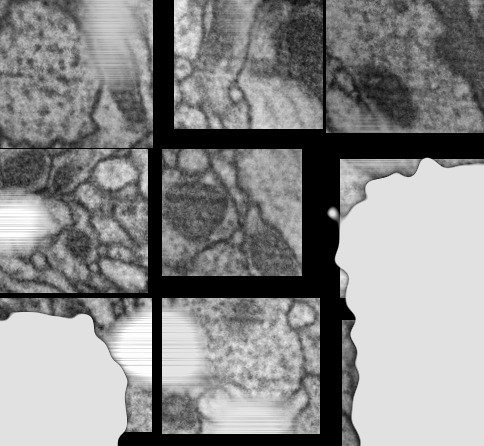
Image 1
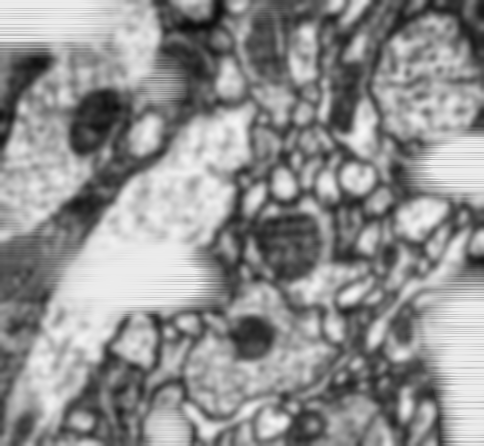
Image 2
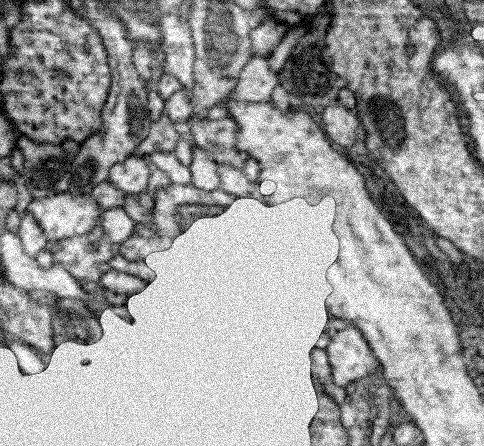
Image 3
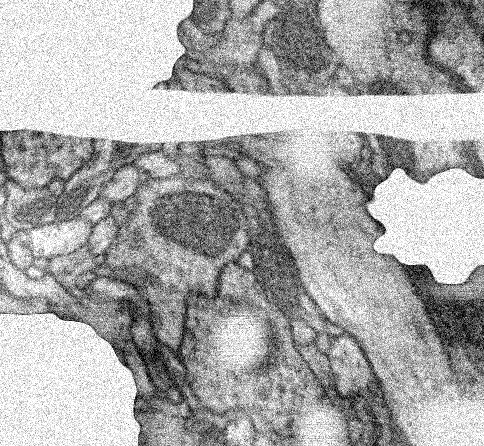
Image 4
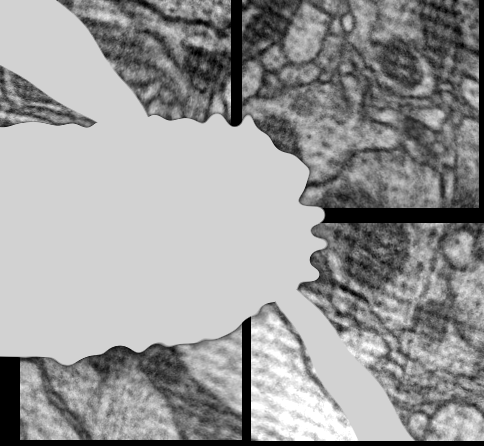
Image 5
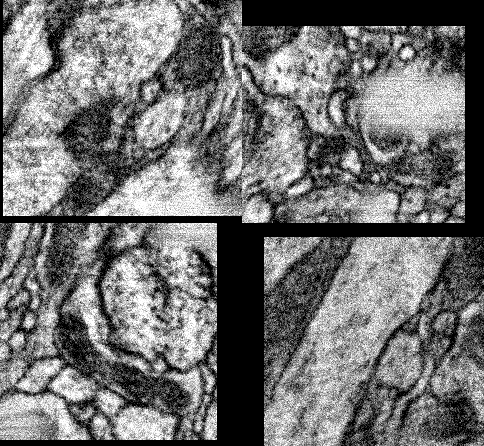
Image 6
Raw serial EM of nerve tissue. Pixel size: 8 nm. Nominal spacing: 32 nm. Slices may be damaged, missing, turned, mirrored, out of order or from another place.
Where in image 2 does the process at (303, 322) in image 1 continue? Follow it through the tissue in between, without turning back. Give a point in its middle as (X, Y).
(189, 323)

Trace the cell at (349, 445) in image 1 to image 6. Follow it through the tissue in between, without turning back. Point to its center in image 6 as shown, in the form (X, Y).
(432, 430)

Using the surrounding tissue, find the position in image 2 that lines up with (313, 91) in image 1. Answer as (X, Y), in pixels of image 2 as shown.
(182, 119)

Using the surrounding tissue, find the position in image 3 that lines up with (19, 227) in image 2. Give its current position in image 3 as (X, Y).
(471, 242)

